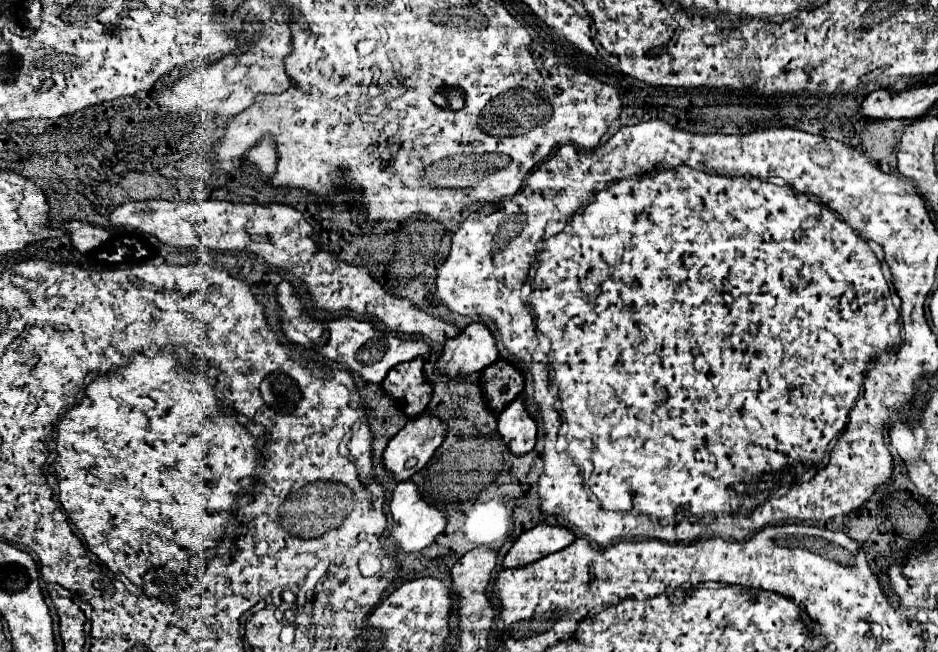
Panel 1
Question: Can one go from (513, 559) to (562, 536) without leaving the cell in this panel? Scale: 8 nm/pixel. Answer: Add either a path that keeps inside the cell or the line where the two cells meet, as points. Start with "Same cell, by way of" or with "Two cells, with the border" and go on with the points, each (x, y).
Same cell, by way of (513, 558), (550, 545)

